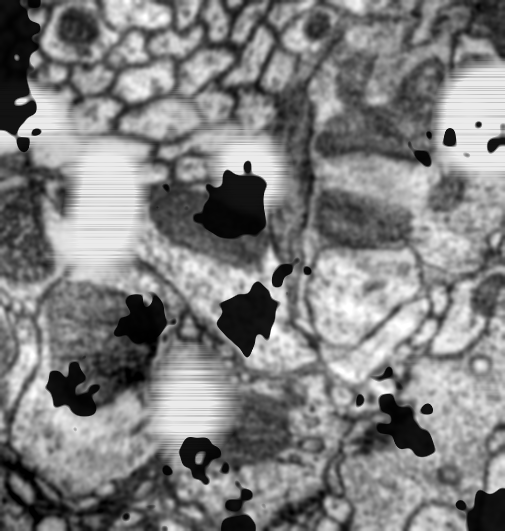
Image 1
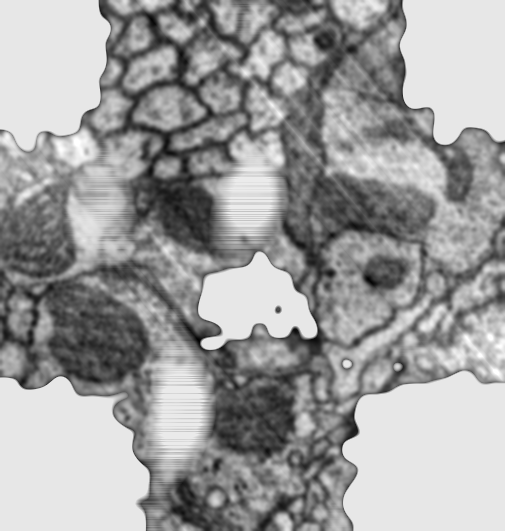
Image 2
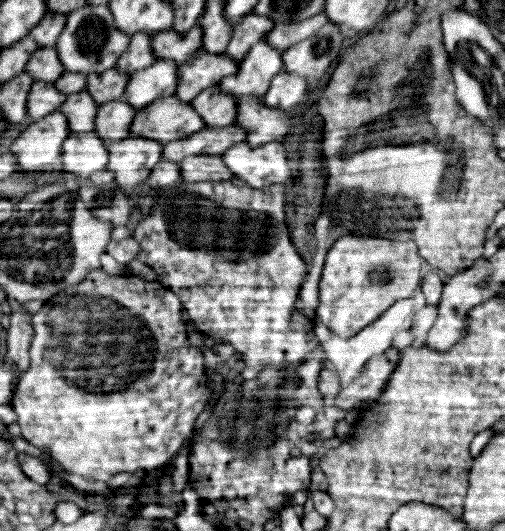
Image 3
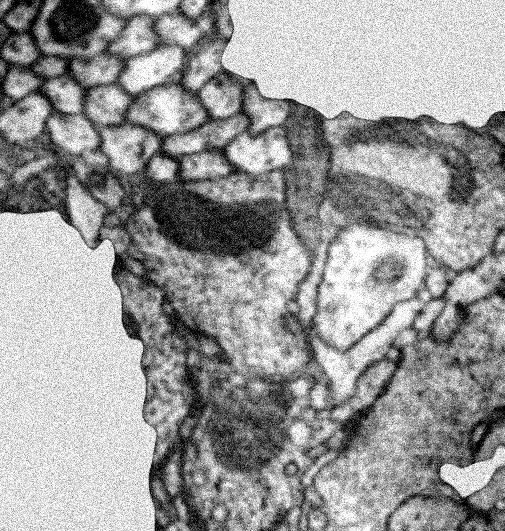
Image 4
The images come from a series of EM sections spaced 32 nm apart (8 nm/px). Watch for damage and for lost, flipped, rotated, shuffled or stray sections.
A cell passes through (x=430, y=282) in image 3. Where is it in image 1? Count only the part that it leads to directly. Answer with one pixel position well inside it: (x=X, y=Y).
(x=439, y=292)

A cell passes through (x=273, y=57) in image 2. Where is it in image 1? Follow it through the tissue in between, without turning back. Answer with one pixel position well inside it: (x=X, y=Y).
(x=252, y=59)

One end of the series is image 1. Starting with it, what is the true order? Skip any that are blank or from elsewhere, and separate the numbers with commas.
1, 3, 4, 2

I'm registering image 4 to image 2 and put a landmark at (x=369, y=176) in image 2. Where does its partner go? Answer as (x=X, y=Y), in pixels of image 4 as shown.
(x=376, y=172)

